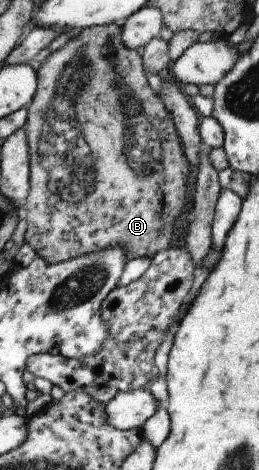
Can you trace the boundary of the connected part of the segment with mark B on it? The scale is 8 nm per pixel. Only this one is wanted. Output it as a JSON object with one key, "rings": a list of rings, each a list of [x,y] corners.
{"rings":[[[119,22],[99,25],[79,31],[61,48],[50,52],[43,62],[35,66],[37,88],[30,104],[27,106],[24,131],[28,144],[28,193],[25,198],[22,216],[26,222],[24,242],[34,250],[37,256],[53,264],[82,254],[99,253],[119,243],[126,252],[126,258],[152,257],[155,253],[169,248],[175,240],[174,220],[183,207],[191,210],[191,199],[186,198],[186,178],[188,164],[180,149],[177,133],[172,130],[173,122],[170,113],[162,105],[160,98],[149,86],[142,68],[140,56],[135,49],[128,49],[121,40]]]}

